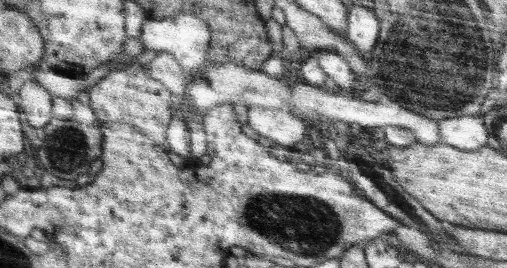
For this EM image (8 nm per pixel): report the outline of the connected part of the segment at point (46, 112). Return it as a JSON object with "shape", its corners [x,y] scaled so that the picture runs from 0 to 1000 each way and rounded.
{"shape":[[[53,302],[43,328],[47,418],[55,429],[61,474],[79,493],[107,444],[110,358],[89,332],[75,302]]]}

